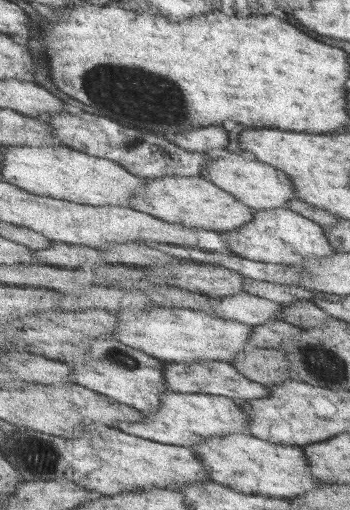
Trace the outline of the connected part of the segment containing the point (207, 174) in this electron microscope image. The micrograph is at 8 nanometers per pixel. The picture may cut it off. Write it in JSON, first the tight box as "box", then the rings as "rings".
{"box":[201,153,294,210],"rings":[[[233,153],[226,158],[211,160],[203,169],[201,177],[214,182],[221,190],[233,194],[239,202],[247,204],[253,210],[284,208],[285,203],[294,198],[292,180],[289,177],[248,155]]]}

